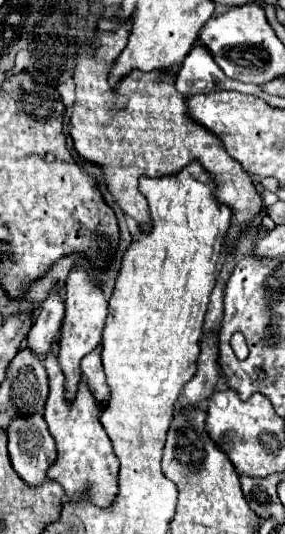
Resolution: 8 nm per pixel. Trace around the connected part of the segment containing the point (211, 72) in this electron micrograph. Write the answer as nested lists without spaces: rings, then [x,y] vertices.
[[[195,45],[189,55],[183,61],[183,67],[177,73],[175,87],[181,95],[189,97],[195,93],[211,93],[211,91],[239,91],[239,93],[251,93],[257,97],[265,97],[265,93],[257,85],[241,83],[235,79],[229,79],[221,69],[217,69],[217,63],[201,45]]]

